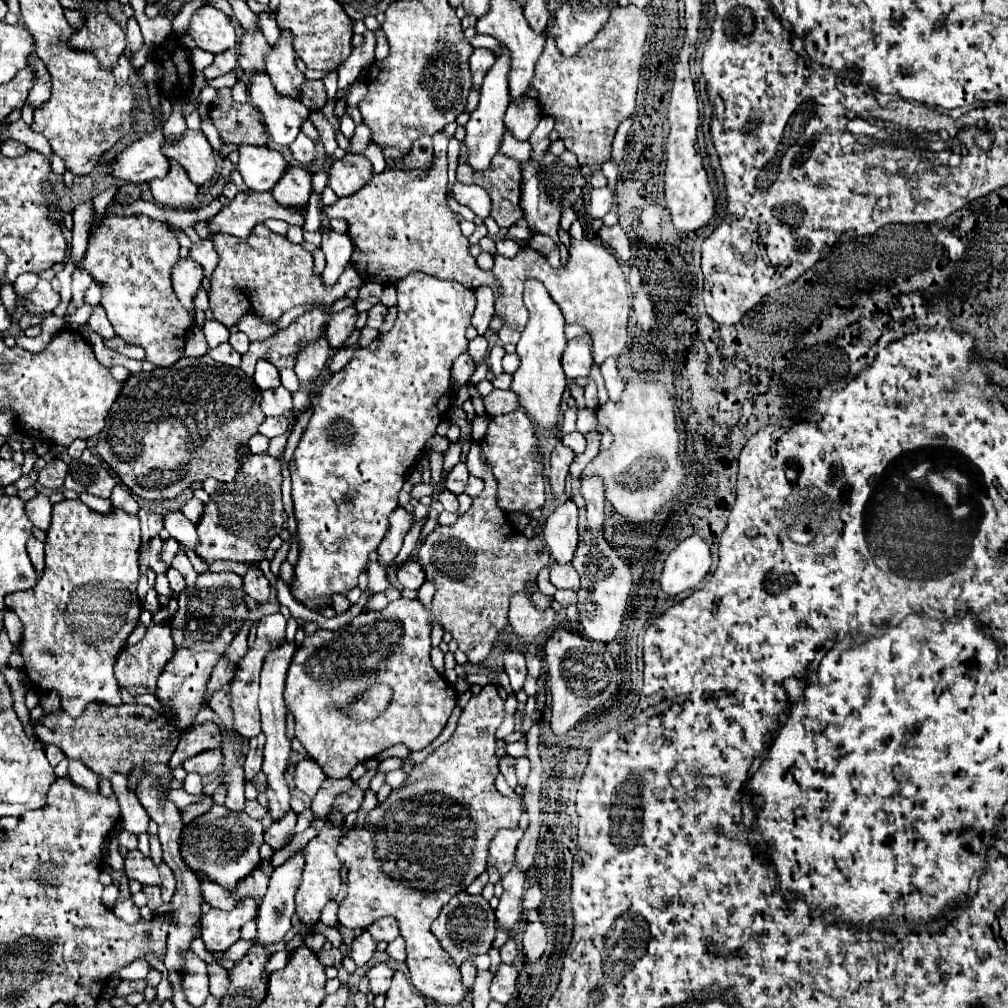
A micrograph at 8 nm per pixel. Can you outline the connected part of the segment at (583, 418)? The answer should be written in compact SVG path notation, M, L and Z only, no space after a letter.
M585 409L584 412L579 410L577 413L576 430L584 434L584 429L587 426L604 427L598 422L595 409Z

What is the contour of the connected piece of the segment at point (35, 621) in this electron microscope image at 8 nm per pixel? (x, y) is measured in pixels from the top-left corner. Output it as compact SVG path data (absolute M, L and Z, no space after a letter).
M80 499L62 501L52 509L52 525L46 533L46 569L32 589L16 591L4 597L6 607L14 611L22 625L20 655L24 657L24 671L32 679L44 679L46 691L58 691L60 707L70 717L80 717L88 703L102 701L108 705L122 705L120 687L114 677L116 657L140 619L140 599L136 595L138 583L138 551L140 551L140 523L136 515L120 509L110 513L96 513Z

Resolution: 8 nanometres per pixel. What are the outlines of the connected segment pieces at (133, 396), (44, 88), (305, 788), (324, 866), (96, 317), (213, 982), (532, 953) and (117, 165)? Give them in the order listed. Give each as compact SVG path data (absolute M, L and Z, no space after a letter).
M208 355L198 359L182 357L170 367L134 373L106 417L106 427L100 431L96 447L98 455L134 495L152 501L174 499L192 483L202 483L208 477L222 483L234 481L242 459L240 449L248 447L248 439L258 433L260 423L266 419L260 409L260 393L252 377L246 377L238 367L220 365Z
M34 51L30 53L28 65L34 67L34 71L36 71L36 83L34 83L34 87L30 89L28 103L30 103L32 109L38 109L38 105L44 105L44 101L48 101L48 97L50 97L50 87L52 87L52 83L50 83L50 73L48 73L46 65L36 57Z
M302 759L296 765L296 773L294 773L294 783L296 787L306 793L308 799L316 797L316 791L320 789L320 785L326 781L326 773L324 769L320 769L320 765L316 765L316 761L312 759Z
M330 823L324 825L320 835L312 839L306 845L306 869L304 869L304 881L298 887L296 893L296 913L306 923L312 925L320 919L322 907L338 895L340 889L340 859L336 857L336 845L340 843L342 829L332 829Z
M100 305L94 309L94 313L92 313L92 317L90 317L88 323L90 323L92 331L96 331L100 337L104 337L104 339L116 337L114 329L112 329L112 323L108 321L108 317L106 317L106 313L104 313L104 309Z
M208 963L208 975L210 975L210 993L216 999L222 999L228 989L228 977L226 969L220 963Z
M542 921L528 923L522 939L522 951L526 955L526 961L536 961L546 949L546 925Z
M156 127L150 135L134 141L112 163L112 175L134 183L150 183L168 175L170 159L164 157L164 135Z

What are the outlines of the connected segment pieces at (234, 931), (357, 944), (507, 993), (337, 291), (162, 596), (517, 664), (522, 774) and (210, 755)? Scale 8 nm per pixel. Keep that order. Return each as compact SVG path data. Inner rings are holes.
M244 897L236 903L234 909L210 909L204 915L202 923L202 939L212 951L226 951L240 937L240 927L246 921L252 921L258 911L258 901L252 897Z
M364 931L362 935L358 935L354 941L352 941L352 947L350 947L350 959L358 965L358 967L364 967L372 955L376 951L376 941L372 939L372 935L368 931Z
M500 965L494 979L492 979L492 985L490 985L490 995L494 1001L498 1003L508 1003L516 991L516 967L514 965Z
M262 223L254 227L248 239L216 234L212 236L212 243L218 251L220 263L212 273L212 289L208 297L216 321L224 323L226 327L232 327L244 313L252 313L268 323L274 323L282 313L298 305L320 305L330 309L346 295L348 289L360 287L364 283L360 273L348 265L340 275L340 281L328 289L324 281L320 281L320 275L314 275L312 253L290 243L284 235L266 229Z
M158 575L158 577L156 577L154 589L156 589L156 593L158 593L158 601L160 601L160 603L168 603L168 601L172 599L172 589L170 589L170 585L168 585L166 575Z
M506 651L506 653L504 653L504 671L506 671L508 677L510 677L512 691L514 691L514 693L522 691L522 685L524 685L526 677L528 677L524 655L518 653L518 651Z
M526 757L516 759L516 777L518 777L518 785L520 785L520 787L524 787L524 785L526 785L528 771L530 771L530 761L528 761Z
M208 749L188 761L182 763L186 773L198 773L198 775L212 775L220 769L220 761L222 761L222 753L220 749Z

